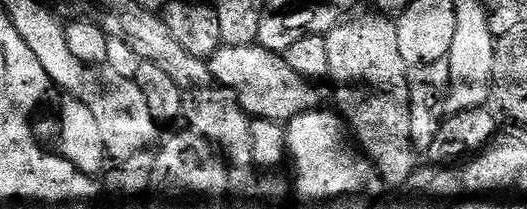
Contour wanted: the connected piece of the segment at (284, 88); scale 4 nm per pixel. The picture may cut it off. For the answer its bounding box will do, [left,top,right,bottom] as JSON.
[208,44,319,121]

